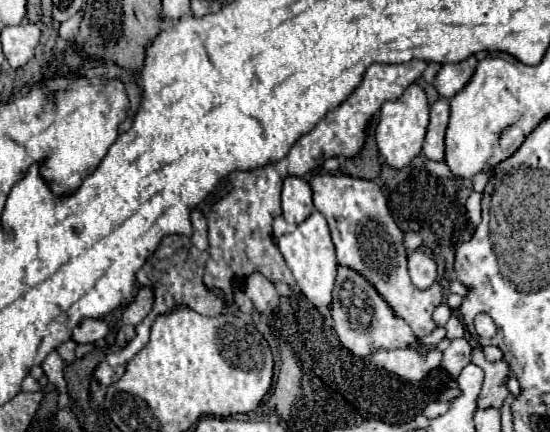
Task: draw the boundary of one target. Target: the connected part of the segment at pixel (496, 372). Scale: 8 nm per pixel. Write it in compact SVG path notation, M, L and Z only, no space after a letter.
M474 347L472 349L472 361L476 361L476 365L480 365L486 373L484 377L484 385L478 397L478 409L500 409L504 399L508 397L508 389L506 389L506 379L510 377L510 369L506 367L506 361L498 361L498 363L488 363L482 359L482 349Z

